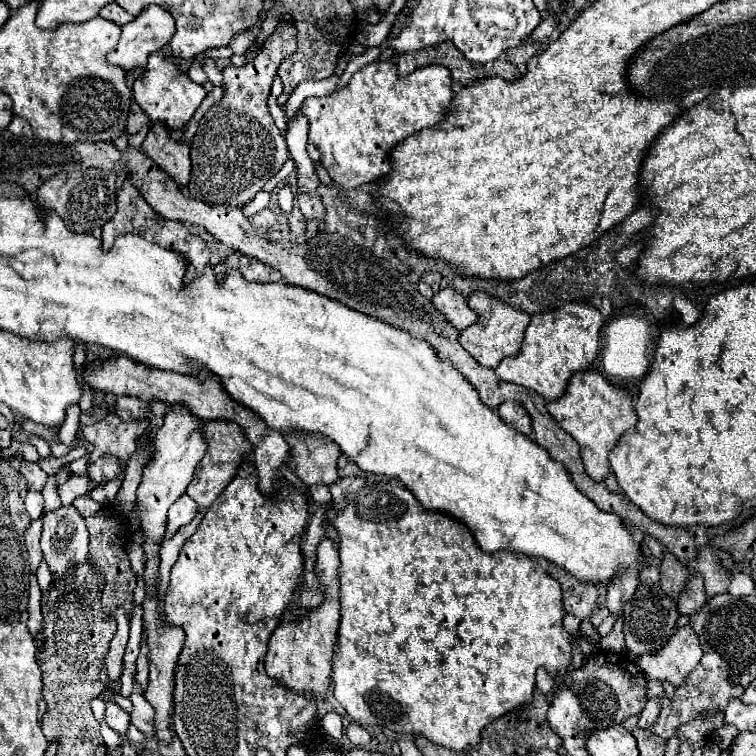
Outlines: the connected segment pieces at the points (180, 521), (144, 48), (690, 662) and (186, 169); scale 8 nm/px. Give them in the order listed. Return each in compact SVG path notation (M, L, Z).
M188 495L178 497L178 499L176 499L176 503L174 503L174 505L170 507L170 511L168 511L168 525L170 525L170 533L174 533L174 531L178 531L180 527L188 525L188 523L194 519L196 511L198 511L198 505L196 505L196 501L194 501L194 499L190 499Z
M148 5L144 7L144 11L128 25L122 27L122 37L120 37L120 43L114 51L110 51L106 55L106 61L110 65L116 65L120 67L126 75L132 71L132 69L144 69L146 63L148 63L148 57L154 53L154 51L160 51L162 47L166 47L174 35L174 19L172 15L168 15L168 11L164 11L162 7L156 7L156 5Z
M690 625L678 627L656 653L638 657L636 667L650 679L680 685L702 659L702 649Z
M154 123L142 143L142 151L166 171L180 187L190 179L190 147L168 139L168 129L162 123Z

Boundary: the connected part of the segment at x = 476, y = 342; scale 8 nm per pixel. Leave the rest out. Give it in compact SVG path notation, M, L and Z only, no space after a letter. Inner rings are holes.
M486 291L470 293L468 305L472 305L472 309L478 313L478 321L460 333L460 343L476 361L480 361L484 367L494 369L504 357L516 355L520 351L524 331L530 323L530 315L520 309L512 309L508 303L488 295Z

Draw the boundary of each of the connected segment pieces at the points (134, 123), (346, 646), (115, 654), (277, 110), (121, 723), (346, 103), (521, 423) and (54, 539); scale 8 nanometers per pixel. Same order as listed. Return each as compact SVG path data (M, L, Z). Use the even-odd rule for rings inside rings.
M132 103L132 105L130 105L128 119L126 119L126 129L124 129L124 133L134 135L134 133L138 133L138 129L144 127L146 123L150 123L150 121L146 119L144 111L140 111L140 105L138 105L138 103Z
M368 483L368 485L364 485L364 487L362 487L362 489L360 489L360 491L358 491L358 493L352 493L352 495L348 495L348 499L346 499L346 507L344 507L344 509L336 509L336 507L332 507L332 509L334 509L334 511L336 511L336 517L334 517L334 519L330 519L330 521L328 521L328 523L330 523L330 527L334 527L334 529L336 529L336 531L338 531L338 553L340 553L340 561L342 561L342 565L340 565L340 605L342 605L342 617L340 617L340 647L338 647L338 651L340 651L340 659L336 659L336 671L334 671L334 673L332 673L332 681L334 681L334 697L336 697L336 699L338 699L338 703L340 703L340 705L342 705L342 707L344 707L344 709L346 709L346 713L348 713L348 715L350 715L350 717L352 717L352 719L354 719L354 721L356 721L356 723L358 723L358 725L366 725L366 727L376 727L376 725L378 725L378 727L388 727L388 729L392 729L392 731L398 731L398 733L422 733L422 735L424 735L424 737L426 737L426 739L434 739L434 743L440 743L440 745L442 745L442 747L448 747L448 749L462 749L462 747L466 747L466 745L472 745L472 743L478 743L478 741L480 741L480 731L482 731L482 729L484 729L484 727L486 727L486 725L488 725L488 723L490 723L490 721L492 721L492 719L496 719L496 717L500 717L500 715L504 715L504 713L508 713L508 711L512 711L512 707L518 707L518 705L524 705L524 703L530 703L530 701L532 701L532 693L534 693L534 685L536 685L536 669L538 669L538 667L546 667L546 671L548 671L548 673L552 673L552 675L558 675L558 673L560 673L560 675L564 675L564 673L566 673L566 671L568 671L568 667L570 667L570 661L572 661L572 647L570 647L570 633L568 633L568 631L564 631L564 627L562 627L562 617L564 617L564 609L562 609L562 591L560 591L560 583L558 583L558 581L556 581L556 579L552 579L552 577L550 577L550 575L548 575L548 573L546 573L546 569L544 569L544 567L542 567L542 565L540 565L540 563L538 563L538 561L534 561L534 559L532 559L532 557L528 557L528 555L522 555L522 553L512 553L512 551L498 551L498 553L484 553L484 551L482 551L482 549L480 549L480 547L478 547L478 543L476 543L476 541L474 541L474 535L472 535L472 533L470 533L470 531L468 531L468 527L464 527L464 525L462 525L462 523L460 523L460 521L454 521L454 519L452 519L452 517L446 517L446 515L440 515L440 513L436 513L436 511L424 511L424 507L420 507L420 505L418 505L418 501L416 501L416 497L414 497L414 495L412 495L412 493L410 493L410 491L408 491L408 489L406 489L406 487L400 487L400 485L392 485L392 483Z
M118 607L116 609L116 625L118 625L118 629L116 629L116 635L114 635L112 643L110 643L110 651L108 651L106 661L104 661L104 665L108 669L108 677L112 681L120 679L120 675L122 675L122 659L124 659L124 649L126 649L126 641L128 641L128 623L130 621L128 621L126 611L122 607Z
M268 97L268 109L270 109L270 115L272 115L272 119L274 119L276 127L284 131L284 129L286 129L286 121L288 121L288 117L286 117L284 109L276 103L276 99L274 99L274 97Z
M106 701L104 721L108 723L110 729L114 729L116 733L122 735L122 733L126 733L128 725L130 725L130 715L120 705L116 705L114 701Z
M378 61L356 71L344 89L326 97L306 99L302 105L302 111L310 121L310 143L320 151L322 163L328 175L334 179L338 187L348 191L364 183L386 177L392 169L392 163L390 163L392 149L406 137L414 135L416 131L422 131L426 127L434 127L436 123L440 123L452 103L452 97L454 97L452 77L446 67L422 67L420 71L406 75L406 79L400 79L396 75L396 65L392 61L386 61L386 63Z
M504 401L500 407L498 407L498 417L512 429L524 433L524 435L530 435L532 433L532 423L530 423L530 415L528 411L516 403L516 401Z
M74 505L58 507L42 517L42 553L52 575L68 575L70 565L88 557L88 529Z

